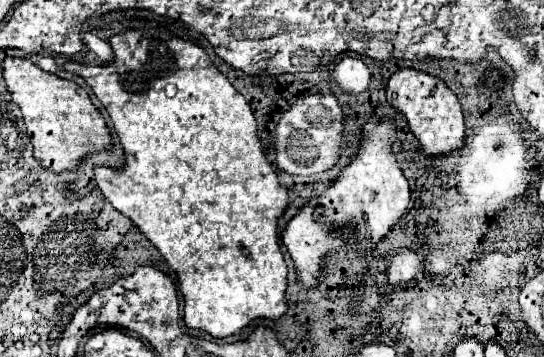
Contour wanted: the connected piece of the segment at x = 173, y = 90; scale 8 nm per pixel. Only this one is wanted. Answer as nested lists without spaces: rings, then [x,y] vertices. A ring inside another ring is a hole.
[[[129,28],[125,32],[119,32],[109,38],[109,46],[113,50],[113,60],[101,66],[91,66],[91,64],[77,64],[77,62],[65,62],[63,70],[81,76],[97,96],[97,100],[105,106],[109,112],[115,132],[121,140],[123,152],[125,152],[125,166],[123,170],[113,170],[111,166],[95,166],[95,180],[97,186],[101,188],[103,196],[113,204],[115,210],[131,218],[131,222],[155,244],[155,248],[163,254],[167,264],[175,270],[179,278],[179,288],[185,300],[183,306],[183,320],[191,328],[199,328],[209,332],[211,336],[225,338],[241,330],[243,326],[249,326],[253,320],[267,318],[275,320],[279,318],[285,308],[287,308],[287,298],[285,298],[285,288],[287,288],[287,266],[277,242],[277,218],[283,214],[287,208],[287,190],[279,184],[275,170],[271,164],[265,160],[259,136],[257,136],[257,126],[255,126],[255,116],[245,102],[245,98],[233,88],[233,84],[213,66],[209,56],[205,54],[203,48],[195,46],[193,42],[187,42],[183,38],[177,38],[161,28]]]

